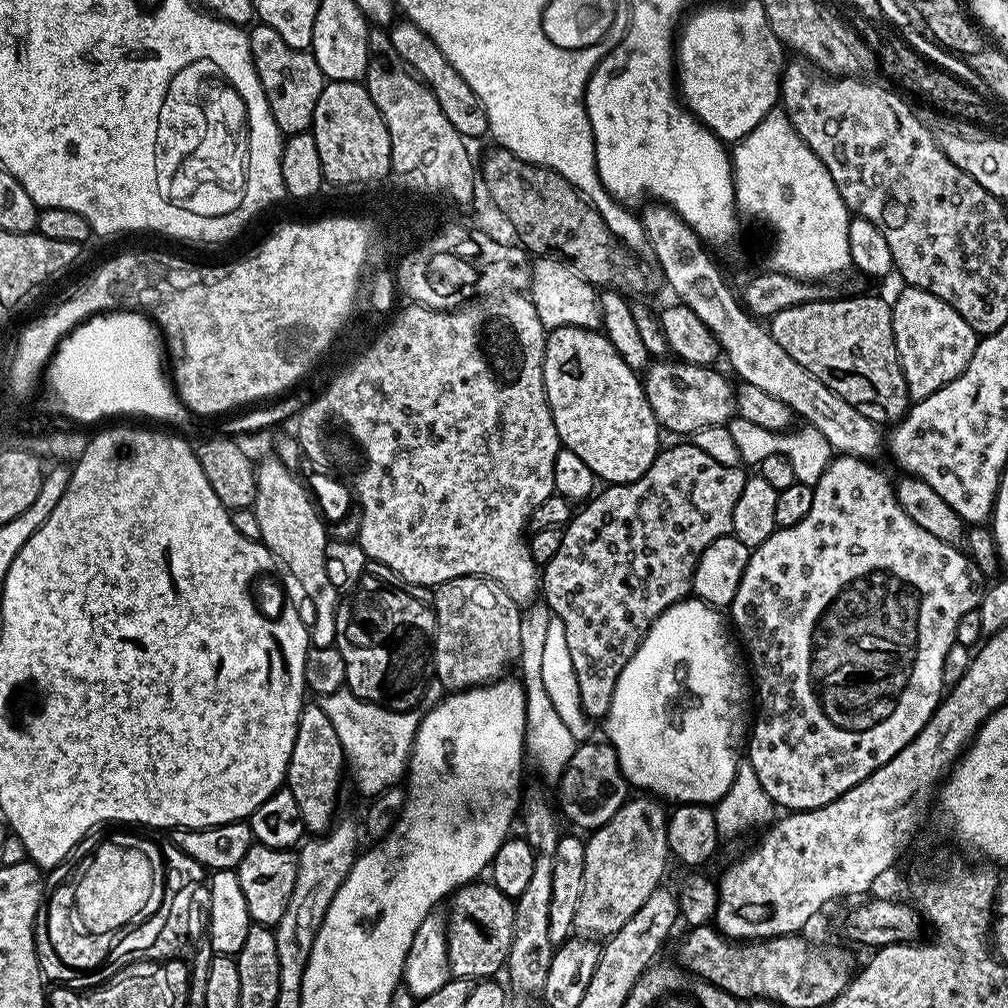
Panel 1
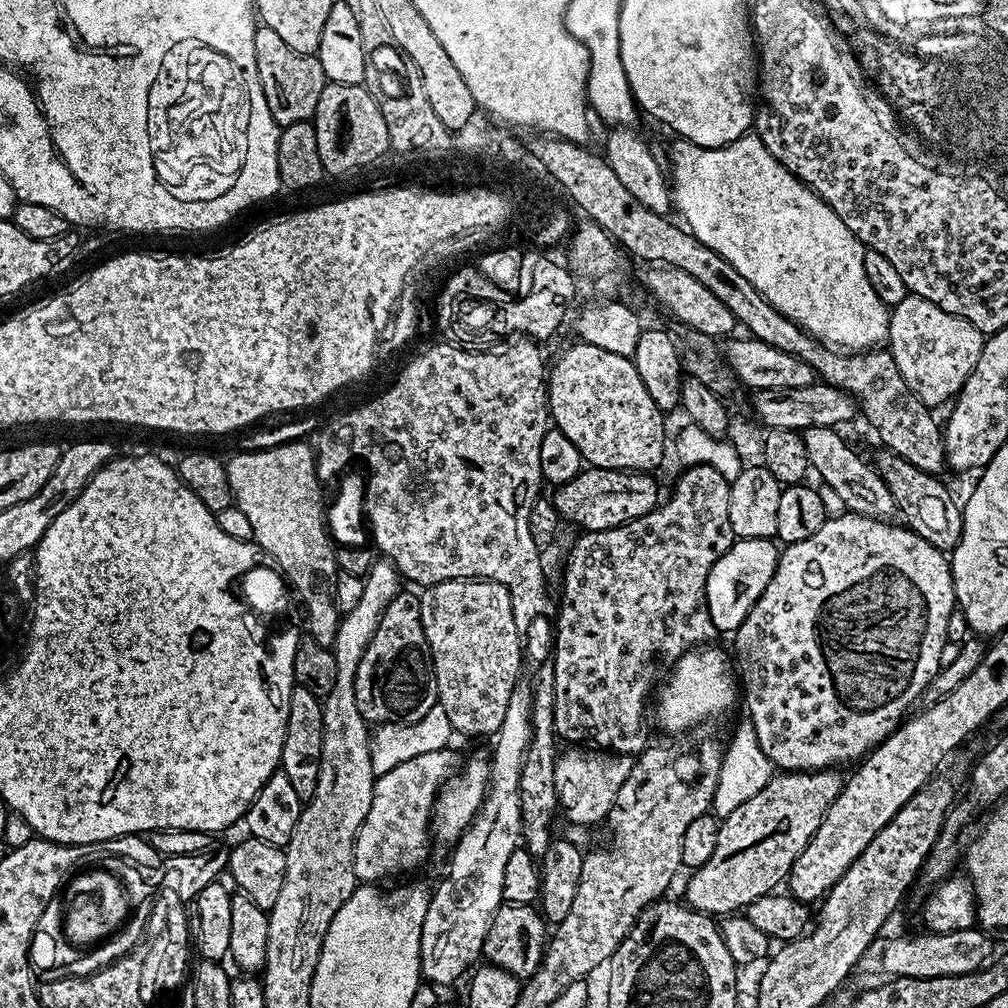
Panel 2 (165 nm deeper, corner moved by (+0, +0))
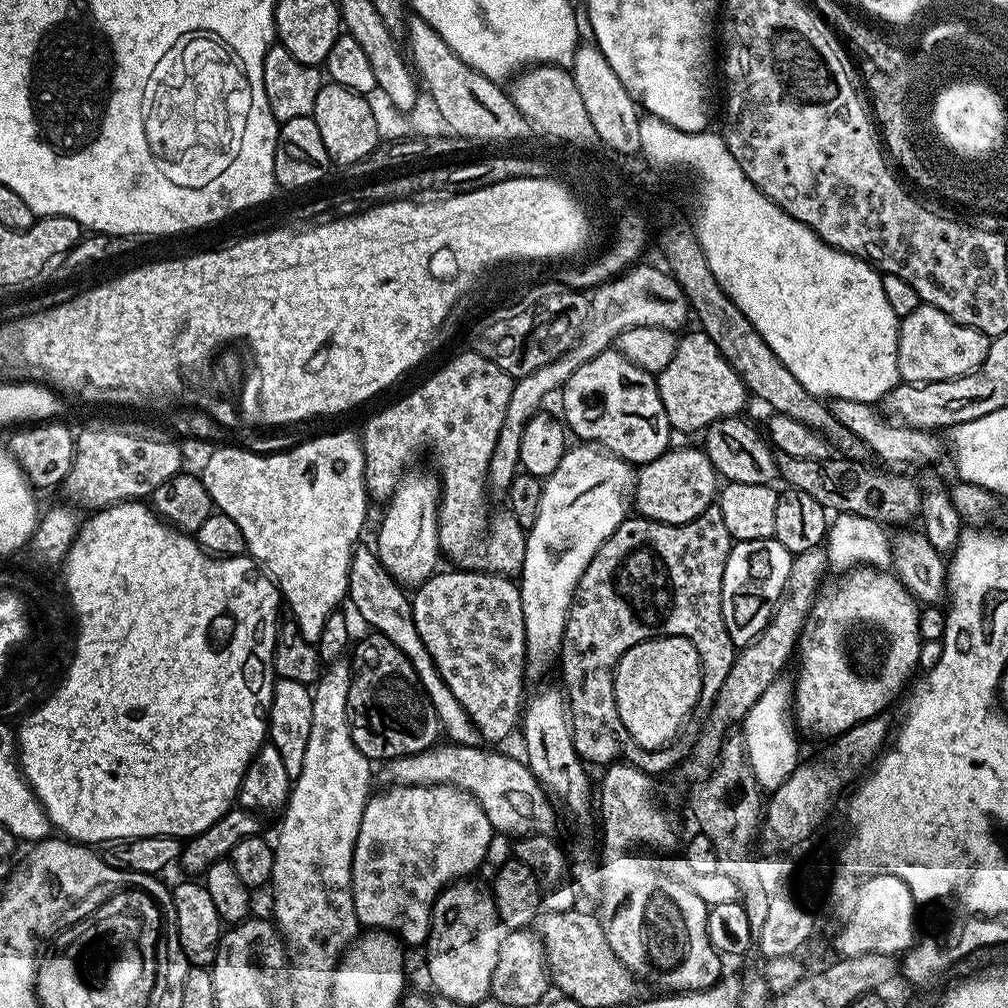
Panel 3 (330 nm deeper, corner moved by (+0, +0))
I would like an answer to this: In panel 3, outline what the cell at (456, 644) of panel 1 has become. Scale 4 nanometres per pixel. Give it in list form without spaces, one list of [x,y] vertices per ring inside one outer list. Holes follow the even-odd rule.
[[[437,571],[415,589],[416,596],[411,597],[414,624],[446,686],[450,686],[450,694],[462,702],[462,710],[470,714],[481,737],[485,741],[504,740],[515,728],[517,731],[526,700],[526,630],[520,586],[515,579],[497,576],[495,572],[452,571],[456,572]]]

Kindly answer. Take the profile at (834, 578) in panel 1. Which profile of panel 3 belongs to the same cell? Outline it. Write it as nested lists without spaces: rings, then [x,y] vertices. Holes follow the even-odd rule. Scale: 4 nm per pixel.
[[[861,566],[853,568],[843,578],[836,579],[840,580],[834,581],[832,585],[829,583],[812,605],[798,645],[800,669],[794,674],[794,713],[797,722],[808,732],[821,732],[830,738],[865,720],[879,717],[884,712],[883,708],[900,691],[901,695],[913,679],[912,671],[920,660],[922,647],[919,634],[921,605],[894,574],[871,566]]]

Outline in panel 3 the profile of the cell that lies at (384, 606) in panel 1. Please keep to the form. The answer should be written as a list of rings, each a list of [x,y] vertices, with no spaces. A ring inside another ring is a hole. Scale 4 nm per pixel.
[[[369,635],[350,656],[352,681],[348,695],[348,725],[354,746],[373,762],[387,762],[424,752],[442,736],[434,706],[428,701],[406,654],[384,636]]]

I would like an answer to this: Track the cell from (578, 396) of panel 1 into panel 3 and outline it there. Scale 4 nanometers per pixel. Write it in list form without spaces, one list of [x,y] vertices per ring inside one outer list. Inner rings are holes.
[[[609,350],[590,358],[586,366],[578,366],[564,383],[563,396],[562,420],[577,441],[591,442],[633,466],[648,464],[669,451],[668,439],[674,436],[674,429],[668,425],[656,376],[634,366],[621,352]]]

